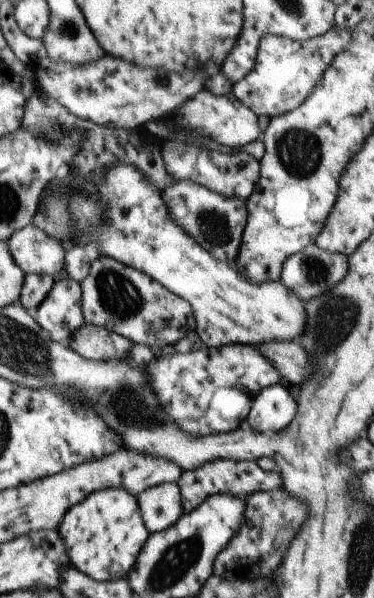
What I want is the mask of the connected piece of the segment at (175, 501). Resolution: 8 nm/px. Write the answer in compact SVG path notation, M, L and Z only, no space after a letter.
M163 483L140 492L137 504L143 524L150 533L167 530L184 513L180 488L177 483Z

